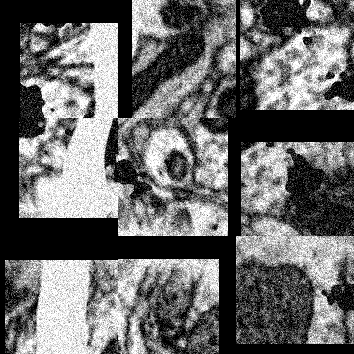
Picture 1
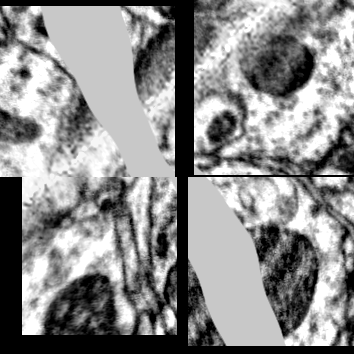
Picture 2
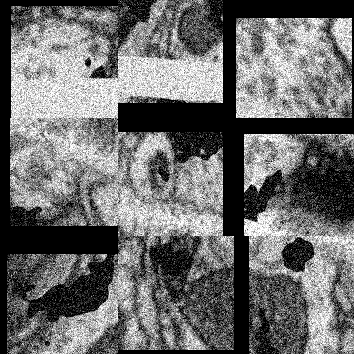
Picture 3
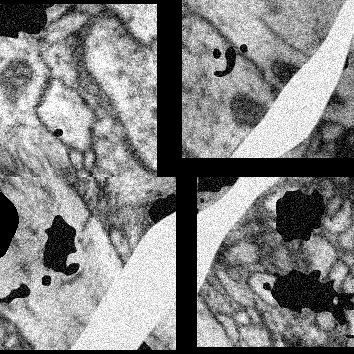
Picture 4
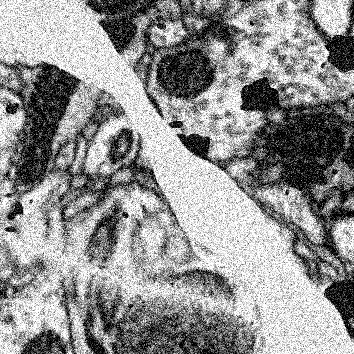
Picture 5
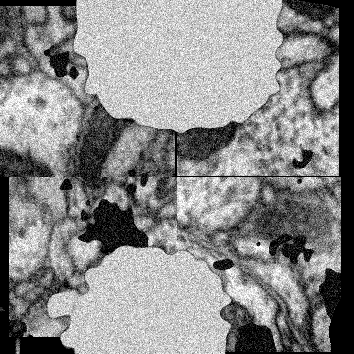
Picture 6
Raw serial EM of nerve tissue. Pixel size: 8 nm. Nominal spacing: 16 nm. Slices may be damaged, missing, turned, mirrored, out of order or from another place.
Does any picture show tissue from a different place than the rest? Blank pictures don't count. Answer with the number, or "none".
4

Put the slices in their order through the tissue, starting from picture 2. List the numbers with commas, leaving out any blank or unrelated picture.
2, 6, 5, 3, 1

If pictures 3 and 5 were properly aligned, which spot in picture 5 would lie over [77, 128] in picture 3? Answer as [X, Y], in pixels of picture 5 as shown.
[10, 154]

